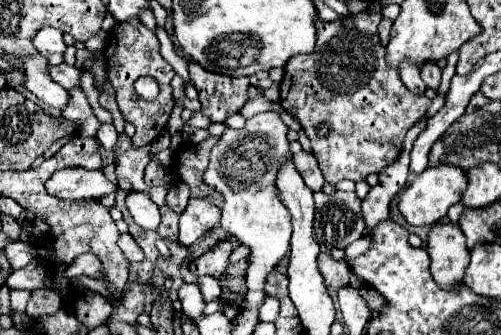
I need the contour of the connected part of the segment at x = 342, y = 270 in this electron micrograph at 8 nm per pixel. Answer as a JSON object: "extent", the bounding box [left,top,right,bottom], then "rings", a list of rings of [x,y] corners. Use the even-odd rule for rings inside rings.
{"extent":[317,253,350,290],"rings":[[[320,253],[317,263],[322,276],[324,276],[324,284],[334,290],[340,290],[344,286],[348,286],[348,278],[350,278],[350,268],[343,260],[334,260],[328,253]]]}

